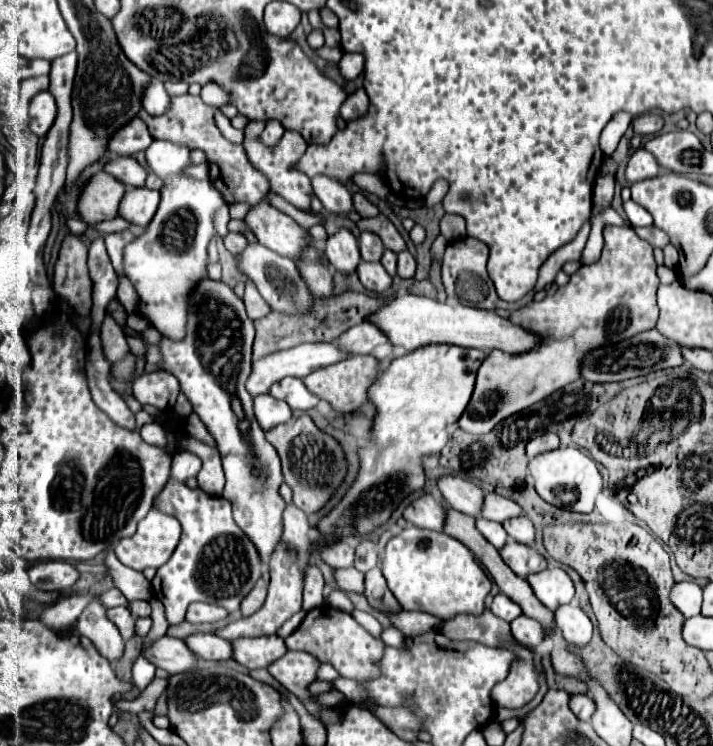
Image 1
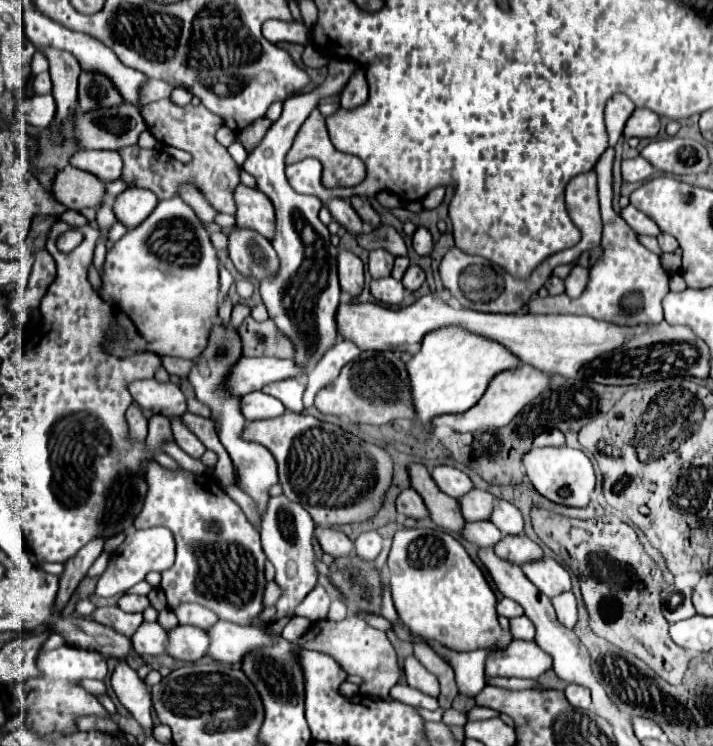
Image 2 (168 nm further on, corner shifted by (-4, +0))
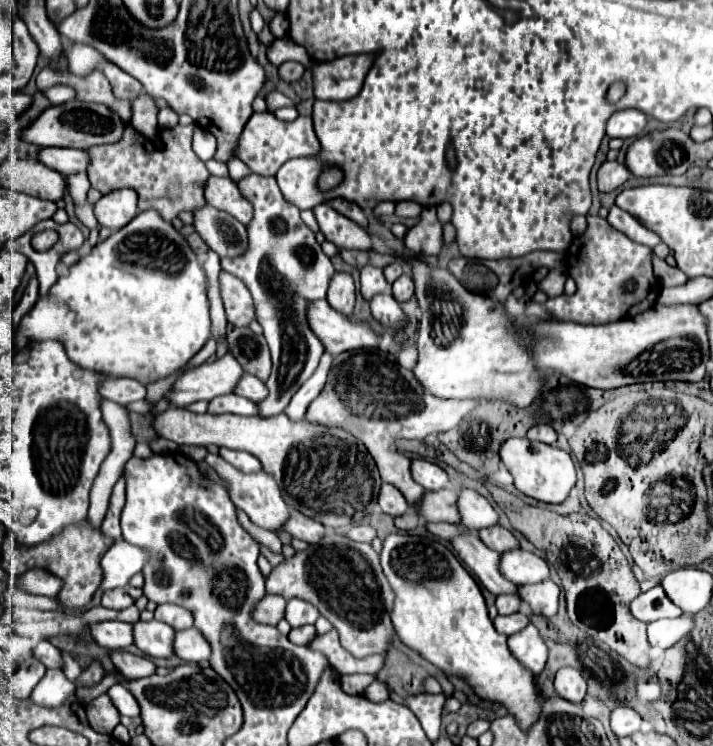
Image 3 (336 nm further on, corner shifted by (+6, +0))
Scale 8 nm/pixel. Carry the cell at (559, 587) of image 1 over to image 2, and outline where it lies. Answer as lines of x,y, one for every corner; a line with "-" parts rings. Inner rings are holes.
542,558
538,562
528,562
522,566
526,578
540,588
548,598
554,598
556,594
564,594
572,590
570,574
564,566
560,566
552,558

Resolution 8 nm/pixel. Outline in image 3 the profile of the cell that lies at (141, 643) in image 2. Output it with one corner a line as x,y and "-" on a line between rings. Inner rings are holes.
96,622
90,626
90,636
98,646
106,650
124,650
126,646
132,644
132,624
126,622

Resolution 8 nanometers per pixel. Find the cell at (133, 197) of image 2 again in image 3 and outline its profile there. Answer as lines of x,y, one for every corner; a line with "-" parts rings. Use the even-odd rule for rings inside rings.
130,188
104,194
94,206
94,216
98,224
110,228
112,232
124,228
136,214
138,214
138,194

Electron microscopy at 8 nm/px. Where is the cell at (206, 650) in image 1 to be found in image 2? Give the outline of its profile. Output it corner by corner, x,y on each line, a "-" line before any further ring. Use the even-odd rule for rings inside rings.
176,626
168,632
168,654
184,660
196,662
208,654
208,632
196,626

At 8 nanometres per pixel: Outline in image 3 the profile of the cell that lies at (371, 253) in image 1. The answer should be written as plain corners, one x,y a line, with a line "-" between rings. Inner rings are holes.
364,266
360,270
360,284
362,284
360,292
362,292
362,298
366,302
370,302
370,298
374,294
382,294
382,292
386,292
390,288
384,274
382,274
382,270
374,268
374,266

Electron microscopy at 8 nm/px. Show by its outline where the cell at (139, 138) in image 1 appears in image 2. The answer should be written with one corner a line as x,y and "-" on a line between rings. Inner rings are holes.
124,102
122,106
116,108
102,108
102,110
92,110
86,114
76,116
76,134
80,140
80,146
84,148
94,148
94,150
120,150
126,146
134,146
138,142
138,136
146,130
146,124
142,124
140,108
130,106

